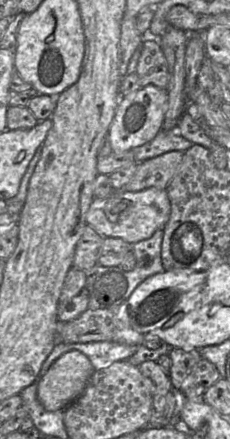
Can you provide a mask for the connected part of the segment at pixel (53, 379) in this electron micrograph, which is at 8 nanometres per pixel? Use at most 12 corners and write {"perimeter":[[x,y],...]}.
{"perimeter":[[82,352],[63,354],[40,380],[39,402],[65,410],[94,370]]}

